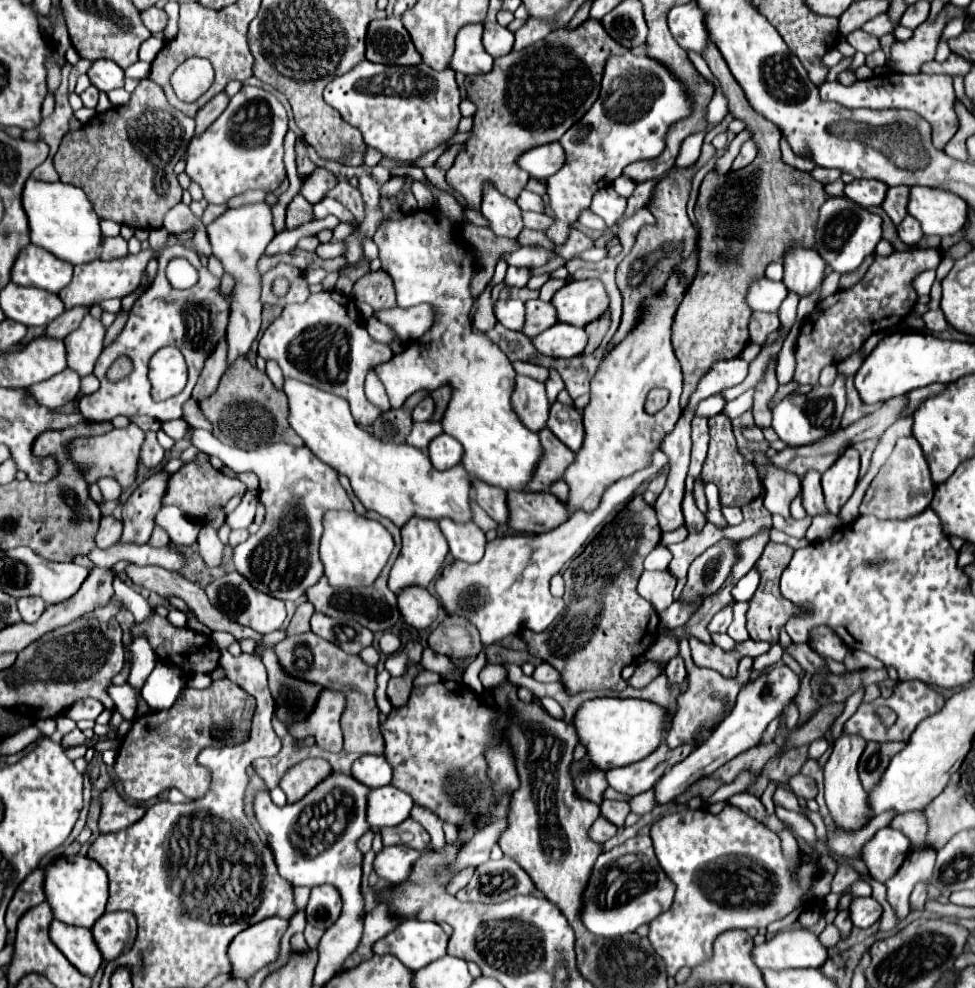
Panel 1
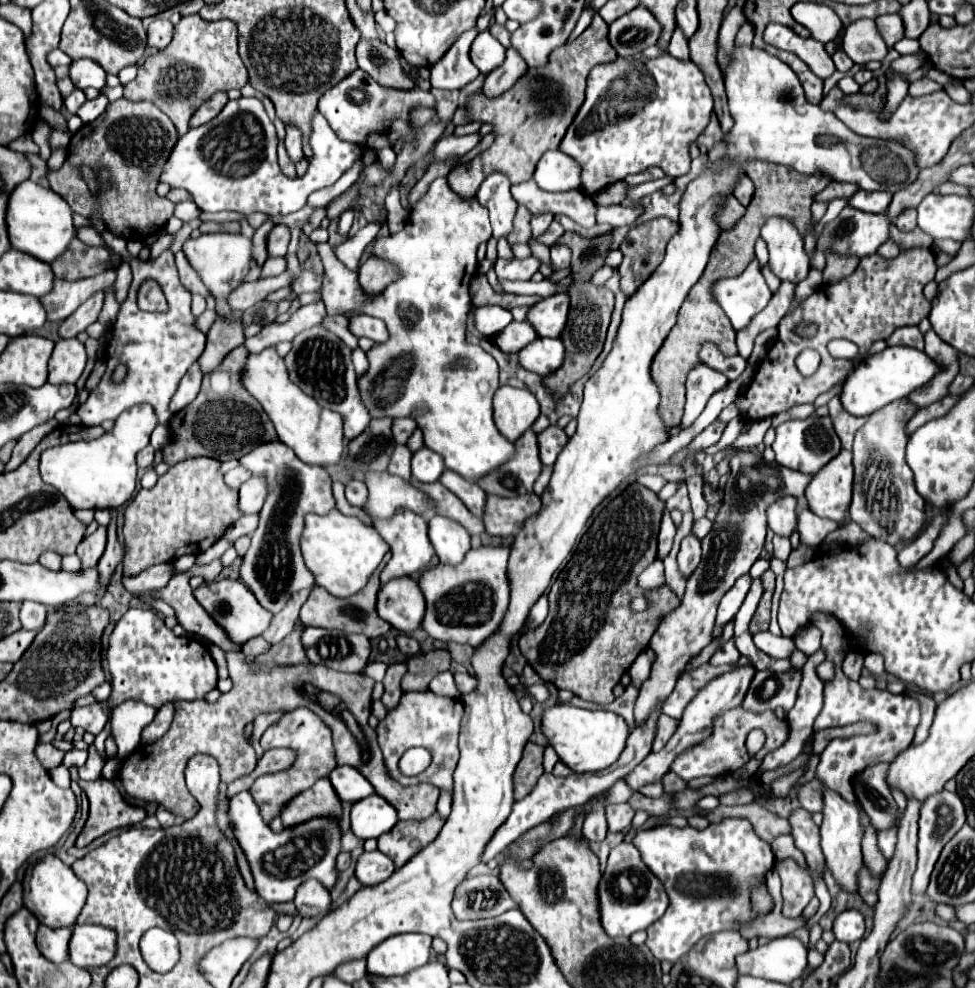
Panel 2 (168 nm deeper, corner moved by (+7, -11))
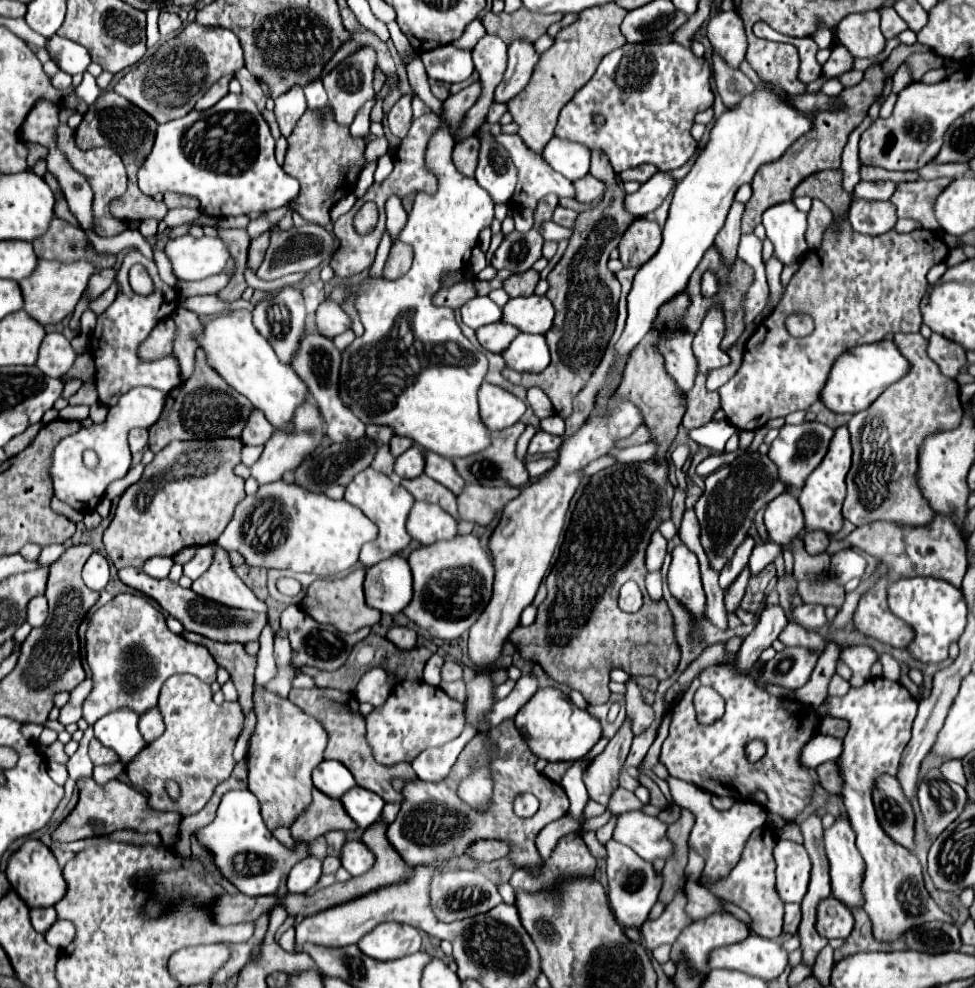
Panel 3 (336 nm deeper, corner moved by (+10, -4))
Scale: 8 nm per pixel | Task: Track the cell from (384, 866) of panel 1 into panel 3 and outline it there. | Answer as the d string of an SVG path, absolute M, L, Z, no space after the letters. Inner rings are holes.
M348 841L342 847L340 861L352 877L358 877L374 867L374 853L362 841Z

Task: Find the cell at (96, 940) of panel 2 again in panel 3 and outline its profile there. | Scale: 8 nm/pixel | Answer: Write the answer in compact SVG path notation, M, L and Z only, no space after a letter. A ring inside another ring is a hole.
M56 921L44 937L46 937L46 941L52 947L62 949L62 947L68 947L74 941L74 935L76 935L74 923L70 923L70 921Z

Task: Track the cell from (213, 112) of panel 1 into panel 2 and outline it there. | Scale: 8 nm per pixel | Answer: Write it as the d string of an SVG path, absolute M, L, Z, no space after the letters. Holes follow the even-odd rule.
M217 92L217 94L213 94L213 96L211 96L207 102L203 102L203 104L199 106L199 110L193 114L189 126L191 126L191 128L193 128L193 126L201 126L201 124L213 120L213 118L223 110L225 104L227 104L227 92Z

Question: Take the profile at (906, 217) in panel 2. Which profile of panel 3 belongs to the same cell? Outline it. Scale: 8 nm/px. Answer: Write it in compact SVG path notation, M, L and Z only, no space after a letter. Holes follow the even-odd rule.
M934 179L934 181L912 181L912 183L898 183L890 203L896 207L900 219L914 219L922 223L924 229L938 231L940 225L934 217L932 203L938 197L938 191L946 187L950 179Z

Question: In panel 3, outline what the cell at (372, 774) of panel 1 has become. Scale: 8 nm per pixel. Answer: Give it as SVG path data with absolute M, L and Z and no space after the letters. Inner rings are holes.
M322 761L312 773L312 781L314 787L334 799L340 799L346 791L358 785L354 781L354 775L340 761Z

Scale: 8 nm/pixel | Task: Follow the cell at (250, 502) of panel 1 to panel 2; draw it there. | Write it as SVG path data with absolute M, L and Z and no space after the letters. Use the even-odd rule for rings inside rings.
M251 476L241 488L239 488L239 506L245 514L259 512L263 508L263 502L267 498L267 488L265 488L265 478L263 476Z

